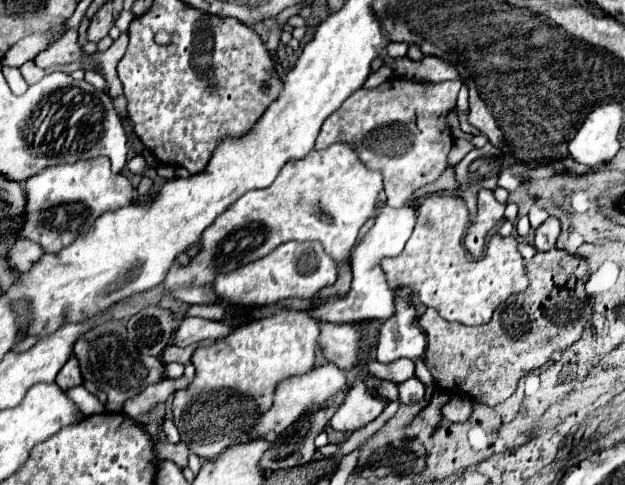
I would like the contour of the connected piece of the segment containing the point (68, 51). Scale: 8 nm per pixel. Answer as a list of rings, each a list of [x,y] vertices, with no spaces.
[[[73,27],[65,31],[47,51],[39,53],[35,57],[35,65],[45,69],[53,65],[67,65],[67,63],[81,61],[81,59],[87,59],[87,57],[81,53],[81,47],[77,43],[77,27]]]

